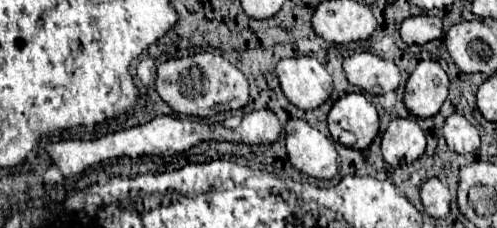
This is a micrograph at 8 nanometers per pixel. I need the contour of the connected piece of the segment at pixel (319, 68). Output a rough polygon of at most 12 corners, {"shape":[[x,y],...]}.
{"shape":[[310,55],[280,59],[282,93],[298,109],[316,109],[332,77]]}

